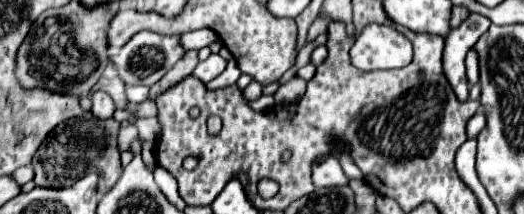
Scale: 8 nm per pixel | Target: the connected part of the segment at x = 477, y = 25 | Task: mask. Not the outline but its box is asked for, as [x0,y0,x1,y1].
[444,17,490,101]

